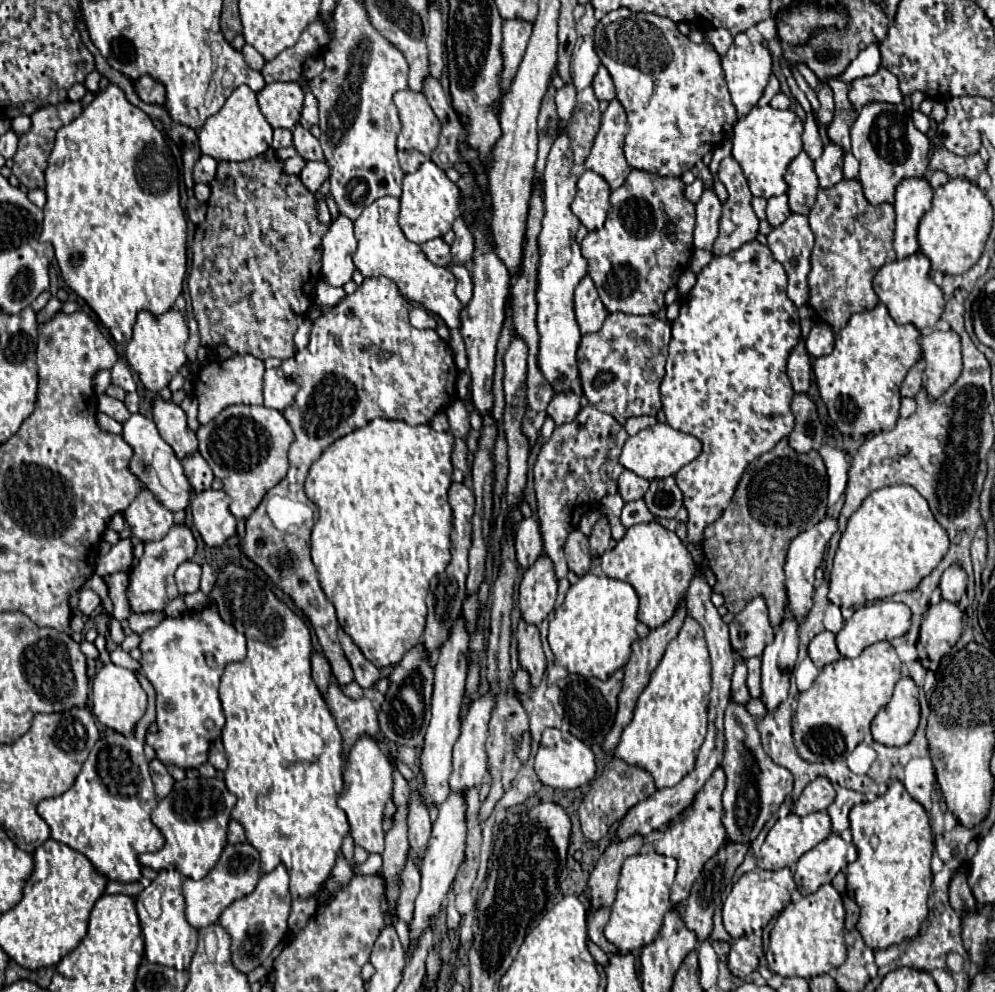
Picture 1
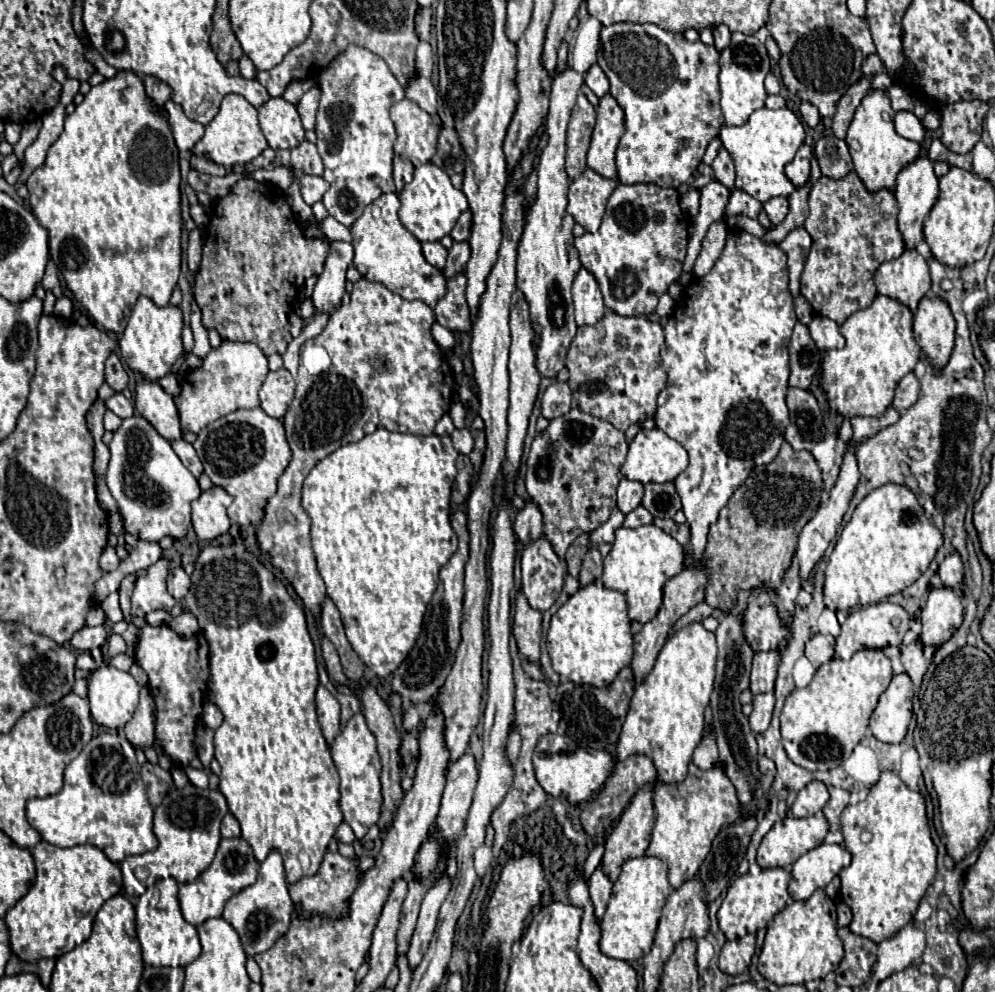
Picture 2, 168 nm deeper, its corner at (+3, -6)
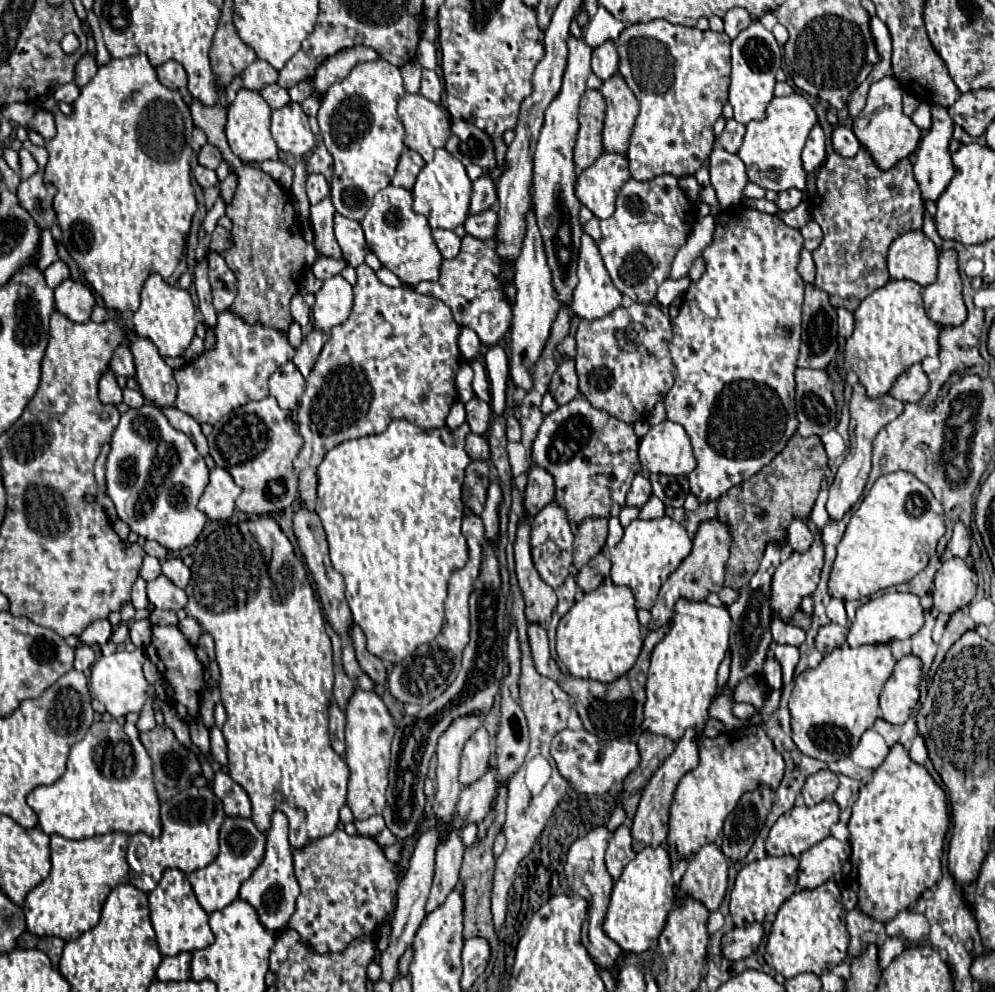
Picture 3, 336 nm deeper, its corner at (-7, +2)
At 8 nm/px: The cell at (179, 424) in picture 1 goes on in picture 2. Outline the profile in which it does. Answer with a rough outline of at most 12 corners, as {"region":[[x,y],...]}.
{"region":[[138,380],[134,404],[166,440],[182,438],[174,400]]}

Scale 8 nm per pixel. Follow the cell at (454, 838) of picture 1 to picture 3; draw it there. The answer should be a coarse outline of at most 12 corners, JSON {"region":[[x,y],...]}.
{"region":[[480,726],[462,750],[460,784],[470,786],[488,770],[492,742]]}

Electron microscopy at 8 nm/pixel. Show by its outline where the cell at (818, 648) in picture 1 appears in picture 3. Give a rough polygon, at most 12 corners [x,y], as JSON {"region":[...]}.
{"region":[[822,626],[816,634],[816,650],[832,652],[846,642],[848,628]]}

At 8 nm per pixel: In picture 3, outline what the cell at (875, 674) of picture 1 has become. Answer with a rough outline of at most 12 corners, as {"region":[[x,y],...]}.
{"region":[[844,644],[794,680],[792,740],[822,762],[880,716],[888,644]]}

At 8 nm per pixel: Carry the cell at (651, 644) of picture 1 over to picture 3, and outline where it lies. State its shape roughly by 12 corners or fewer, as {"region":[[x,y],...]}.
{"region":[[702,522],[692,552],[670,574],[648,630],[680,598],[702,602],[722,588],[730,534]]}

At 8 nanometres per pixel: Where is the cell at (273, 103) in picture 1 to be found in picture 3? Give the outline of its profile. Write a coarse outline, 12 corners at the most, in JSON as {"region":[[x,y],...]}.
{"region":[[296,102],[272,110],[272,136],[294,156],[316,144]]}

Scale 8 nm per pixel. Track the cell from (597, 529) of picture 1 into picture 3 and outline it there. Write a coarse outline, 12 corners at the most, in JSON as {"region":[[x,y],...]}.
{"region":[[600,552],[584,568],[576,582],[592,592],[610,574],[610,560]]}

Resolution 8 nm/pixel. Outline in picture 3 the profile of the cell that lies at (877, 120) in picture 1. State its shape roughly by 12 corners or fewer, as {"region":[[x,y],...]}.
{"region":[[894,76],[870,86],[854,122],[880,170],[908,158],[922,138],[902,112]]}

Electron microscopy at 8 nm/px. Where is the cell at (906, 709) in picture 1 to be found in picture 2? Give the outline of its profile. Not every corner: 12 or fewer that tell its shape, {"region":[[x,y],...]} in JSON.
{"region":[[894,674],[870,716],[872,734],[898,744],[912,720],[912,680]]}

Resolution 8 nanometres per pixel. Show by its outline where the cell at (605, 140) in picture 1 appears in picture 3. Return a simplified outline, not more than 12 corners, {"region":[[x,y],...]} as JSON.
{"region":[[620,76],[606,100],[604,150],[626,156],[638,100]]}

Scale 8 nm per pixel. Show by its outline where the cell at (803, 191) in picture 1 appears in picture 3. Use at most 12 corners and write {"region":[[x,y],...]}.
{"region":[[816,124],[802,150],[802,166],[814,172],[824,162],[824,131]]}

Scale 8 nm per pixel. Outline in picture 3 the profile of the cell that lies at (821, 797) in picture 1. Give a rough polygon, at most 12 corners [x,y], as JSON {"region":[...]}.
{"region":[[830,770],[810,776],[802,788],[804,804],[814,806],[838,788]]}

